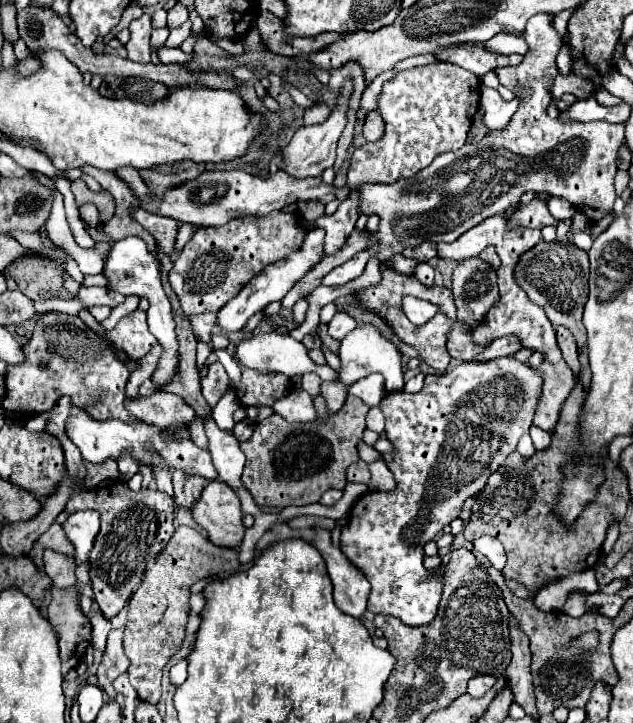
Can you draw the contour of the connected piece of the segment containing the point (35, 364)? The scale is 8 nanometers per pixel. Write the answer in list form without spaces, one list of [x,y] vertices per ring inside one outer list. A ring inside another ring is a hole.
[[[47,312],[33,330],[33,336],[23,346],[27,360],[19,366],[9,366],[5,378],[5,414],[7,416],[31,416],[33,412],[45,412],[55,406],[61,396],[69,396],[79,408],[87,408],[87,414],[95,420],[119,418],[123,422],[135,422],[125,410],[125,384],[129,380],[129,366],[117,358],[107,340],[95,334],[81,318],[69,314]],[[45,360],[45,368],[41,366]]]

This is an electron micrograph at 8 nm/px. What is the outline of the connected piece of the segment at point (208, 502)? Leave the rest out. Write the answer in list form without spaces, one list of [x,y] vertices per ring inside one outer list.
[[[209,482],[201,500],[193,506],[195,522],[207,530],[207,538],[223,548],[237,550],[243,542],[245,526],[237,494],[223,482]]]

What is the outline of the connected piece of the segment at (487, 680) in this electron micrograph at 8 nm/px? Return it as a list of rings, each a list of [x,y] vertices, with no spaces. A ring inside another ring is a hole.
[[[475,676],[469,680],[467,684],[467,694],[471,694],[473,698],[483,696],[491,686],[495,684],[495,676]]]

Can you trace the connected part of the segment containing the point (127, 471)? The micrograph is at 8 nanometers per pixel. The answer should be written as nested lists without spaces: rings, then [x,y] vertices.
[[[124,454],[117,462],[119,469],[119,479],[127,481],[138,472],[138,465],[131,458],[130,454]]]

